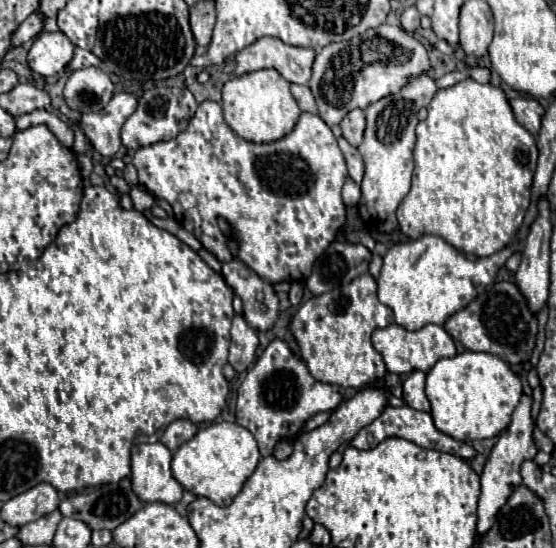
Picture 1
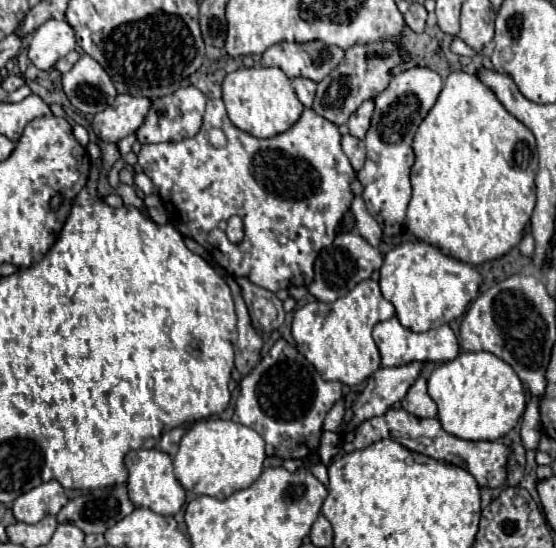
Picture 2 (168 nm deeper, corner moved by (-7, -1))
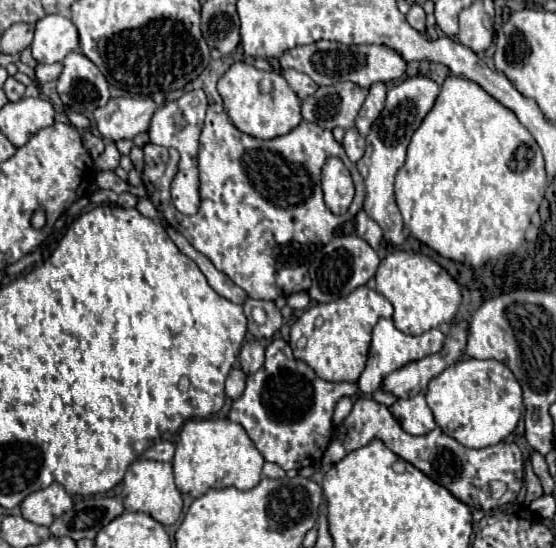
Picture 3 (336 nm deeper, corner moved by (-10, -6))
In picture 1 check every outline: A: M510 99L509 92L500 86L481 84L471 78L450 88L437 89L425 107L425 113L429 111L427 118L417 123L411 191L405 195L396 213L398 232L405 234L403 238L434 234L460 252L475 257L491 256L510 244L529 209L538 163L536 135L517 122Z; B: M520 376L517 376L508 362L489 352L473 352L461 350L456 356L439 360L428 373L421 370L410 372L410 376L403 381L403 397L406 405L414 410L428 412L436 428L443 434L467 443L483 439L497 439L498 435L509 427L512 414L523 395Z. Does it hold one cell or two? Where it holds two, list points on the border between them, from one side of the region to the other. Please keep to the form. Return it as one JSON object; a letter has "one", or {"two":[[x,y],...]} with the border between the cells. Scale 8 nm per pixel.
{"A":"one","B":{"two":[[426,373],[424,393],[430,405],[430,412]]}}

